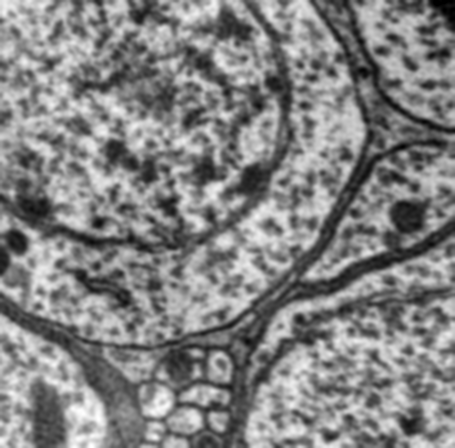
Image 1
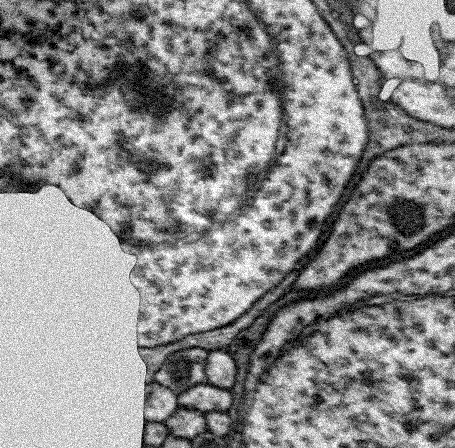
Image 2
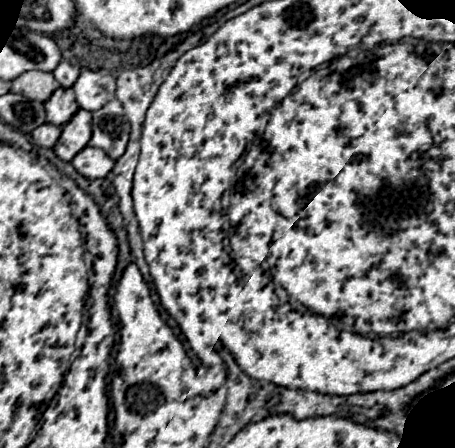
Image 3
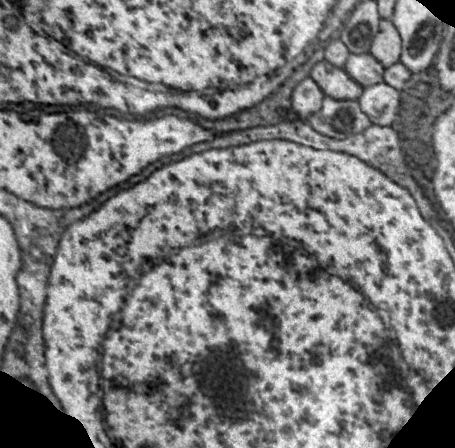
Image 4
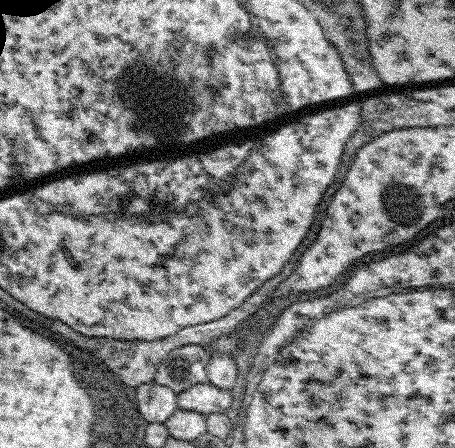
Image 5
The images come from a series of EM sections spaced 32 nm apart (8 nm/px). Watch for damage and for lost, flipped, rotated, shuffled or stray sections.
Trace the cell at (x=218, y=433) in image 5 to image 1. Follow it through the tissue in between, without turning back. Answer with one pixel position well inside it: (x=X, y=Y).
(x=219, y=421)

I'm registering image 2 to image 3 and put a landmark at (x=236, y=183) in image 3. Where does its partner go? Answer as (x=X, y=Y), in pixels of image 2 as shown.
(x=172, y=234)

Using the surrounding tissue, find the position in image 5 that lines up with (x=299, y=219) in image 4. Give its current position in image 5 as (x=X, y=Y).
(x=163, y=246)

